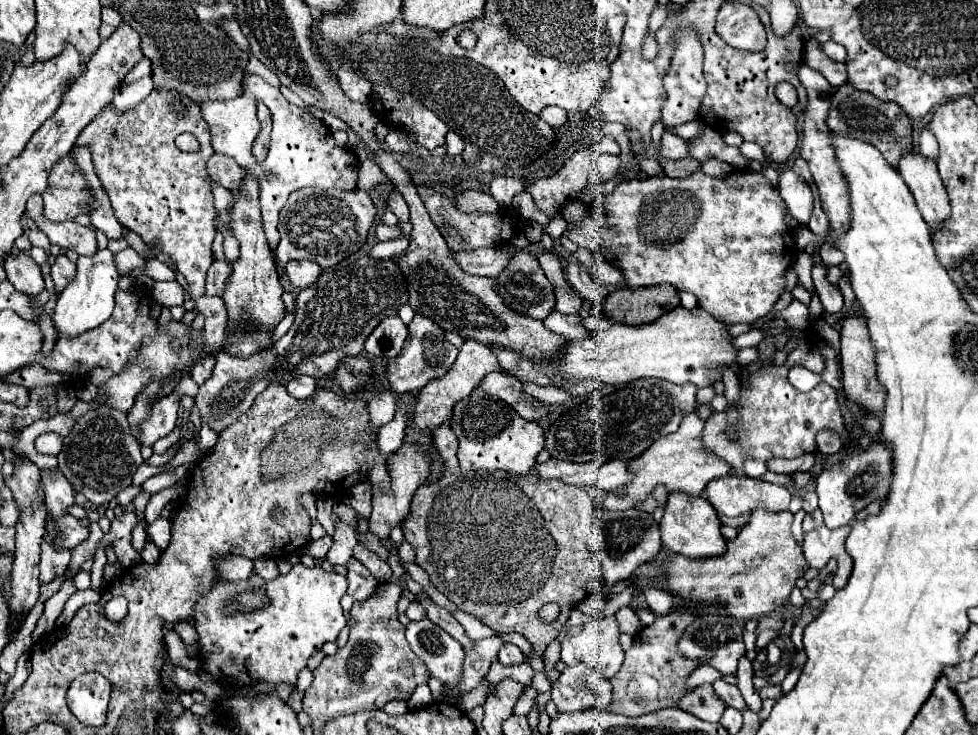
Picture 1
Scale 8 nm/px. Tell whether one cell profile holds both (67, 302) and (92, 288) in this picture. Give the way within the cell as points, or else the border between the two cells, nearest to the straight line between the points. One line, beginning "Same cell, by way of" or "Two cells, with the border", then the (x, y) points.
Same cell, by way of (93, 291)

